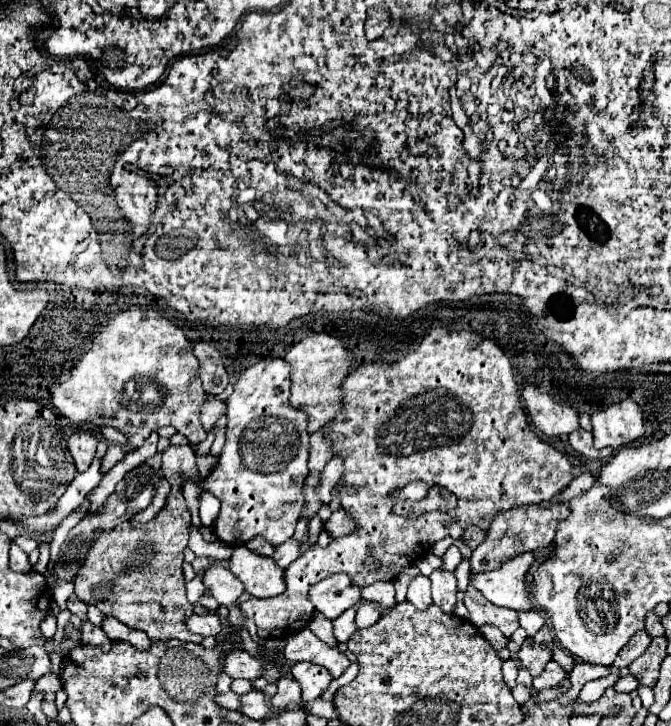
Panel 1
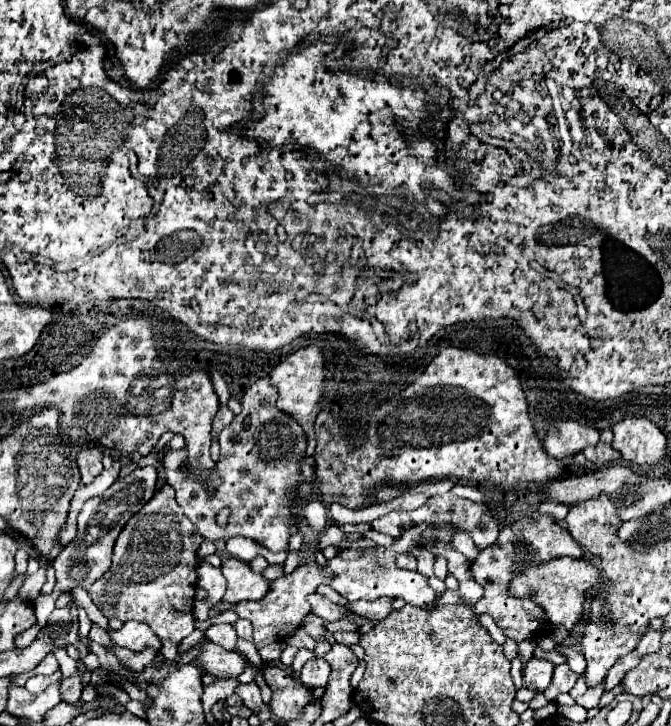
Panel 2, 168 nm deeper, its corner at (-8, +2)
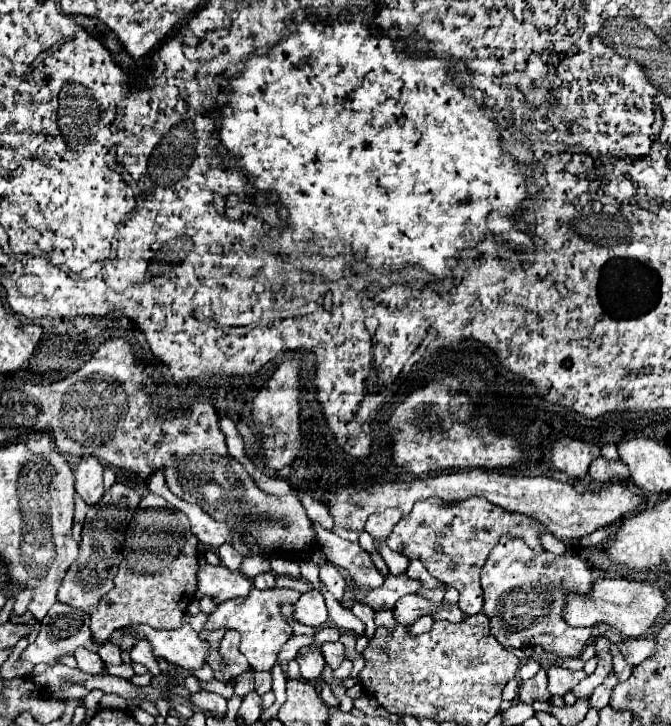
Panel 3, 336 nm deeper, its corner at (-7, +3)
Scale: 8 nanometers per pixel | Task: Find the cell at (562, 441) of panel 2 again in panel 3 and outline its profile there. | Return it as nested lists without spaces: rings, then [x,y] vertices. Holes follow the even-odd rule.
[[[563,437],[553,447],[553,467],[567,473],[569,481],[577,481],[587,475],[591,461],[599,455],[601,453],[597,445]]]

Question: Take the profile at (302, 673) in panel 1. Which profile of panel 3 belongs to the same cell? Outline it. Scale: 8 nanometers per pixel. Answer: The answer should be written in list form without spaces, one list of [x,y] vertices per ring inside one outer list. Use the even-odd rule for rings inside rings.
[[[303,647],[303,649],[297,653],[295,659],[297,659],[299,667],[301,667],[301,675],[303,675],[303,679],[313,681],[313,679],[319,679],[319,677],[321,677],[321,671],[323,671],[323,667],[325,667],[321,649]]]

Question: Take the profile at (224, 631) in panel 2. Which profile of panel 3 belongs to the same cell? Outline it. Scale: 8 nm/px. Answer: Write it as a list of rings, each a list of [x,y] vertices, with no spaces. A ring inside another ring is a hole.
[[[227,631],[225,633],[225,637],[221,639],[219,655],[221,655],[221,665],[223,667],[219,671],[215,671],[217,681],[233,681],[241,673],[249,671],[247,659],[239,653],[239,635],[237,635],[237,631]]]

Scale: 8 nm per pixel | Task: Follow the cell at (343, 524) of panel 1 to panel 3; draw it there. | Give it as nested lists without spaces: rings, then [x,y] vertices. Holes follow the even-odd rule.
[[[473,497],[461,503],[441,503],[439,499],[423,499],[417,501],[413,511],[393,527],[387,543],[393,551],[399,551],[407,559],[419,559],[427,567],[427,571],[441,583],[455,587],[459,591],[459,609],[465,615],[477,615],[483,607],[479,573],[487,555],[499,543],[499,539],[503,535],[519,537],[535,553],[541,553],[545,549],[539,541],[539,535],[545,531],[547,529],[535,519],[529,519],[527,515],[503,513],[501,507],[485,499]]]

